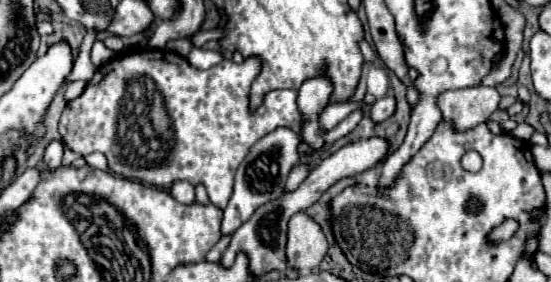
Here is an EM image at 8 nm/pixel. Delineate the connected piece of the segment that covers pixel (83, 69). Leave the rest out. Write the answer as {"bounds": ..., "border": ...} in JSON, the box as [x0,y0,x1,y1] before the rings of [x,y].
{"bounds":[67,30,95,82],"border":[[[89,30],[89,32],[85,34],[85,38],[83,38],[83,44],[81,44],[79,54],[77,54],[77,58],[75,58],[73,70],[71,70],[71,74],[67,76],[67,82],[75,82],[75,80],[79,80],[79,78],[83,78],[85,82],[89,82],[89,80],[93,78],[95,66],[93,66],[91,60],[89,60],[89,52],[91,52],[93,40],[95,40],[95,32]]]}

